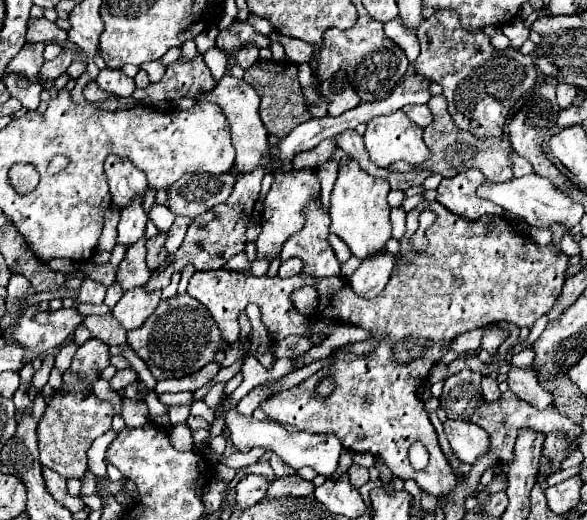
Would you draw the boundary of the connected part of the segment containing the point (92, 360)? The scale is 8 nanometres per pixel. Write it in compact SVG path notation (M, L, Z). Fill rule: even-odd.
M92 337L84 345L78 347L72 365L64 371L64 389L56 391L48 405L46 413L50 413L48 423L44 423L44 417L38 421L38 447L40 447L40 463L44 467L50 467L58 471L62 477L82 477L84 471L88 469L86 465L86 451L92 445L96 437L106 433L112 423L112 405L90 395L88 387L98 379L98 373L110 365L110 347ZM54 413L58 417L54 417Z

